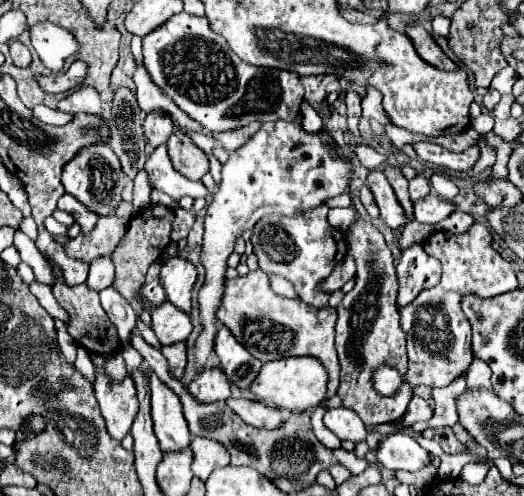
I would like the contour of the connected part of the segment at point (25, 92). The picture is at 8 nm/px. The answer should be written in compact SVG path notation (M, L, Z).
M17 83L19 85L19 97L23 99L23 103L27 105L27 107L33 107L33 105L41 105L41 103L45 103L47 107L51 107L51 109L57 109L57 103L65 97L65 95L49 95L49 93L45 93L39 85L35 85L35 83Z

